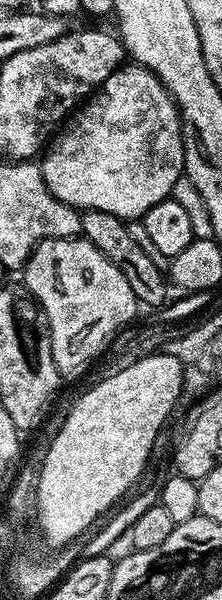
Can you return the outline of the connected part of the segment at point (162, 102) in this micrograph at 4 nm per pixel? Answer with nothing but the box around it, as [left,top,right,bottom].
[40,62,185,222]

